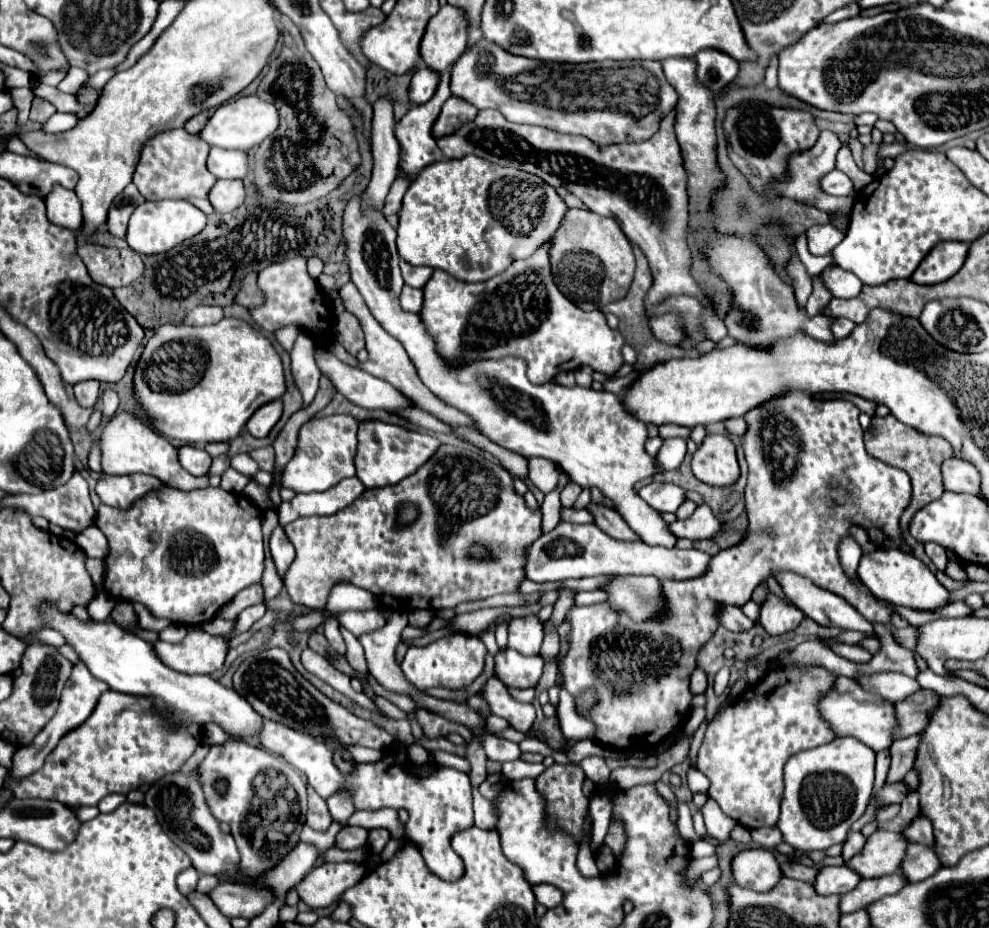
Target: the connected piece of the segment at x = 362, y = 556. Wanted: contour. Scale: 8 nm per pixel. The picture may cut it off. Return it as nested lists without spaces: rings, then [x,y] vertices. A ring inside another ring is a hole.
[[[441,445],[435,451],[435,455],[425,465],[421,465],[413,475],[405,477],[397,485],[367,489],[363,493],[363,497],[359,497],[359,501],[353,501],[347,509],[341,509],[335,515],[329,515],[329,517],[315,517],[315,515],[313,517],[301,517],[301,519],[289,523],[285,527],[285,533],[287,533],[289,541],[295,545],[295,549],[297,549],[295,563],[289,567],[289,571],[285,575],[289,597],[297,605],[311,607],[311,609],[325,609],[327,597],[329,597],[329,589],[333,589],[339,581],[345,581],[345,583],[353,583],[355,587],[361,587],[365,591],[371,591],[379,599],[379,603],[383,607],[393,609],[393,611],[399,611],[399,609],[405,609],[405,611],[415,611],[415,609],[441,611],[441,609],[453,609],[453,607],[457,607],[463,601],[487,599],[487,597],[499,595],[499,593],[519,593],[519,585],[521,585],[521,581],[525,581],[525,577],[523,577],[523,549],[527,549],[527,545],[531,545],[531,541],[537,541],[537,537],[541,535],[541,513],[539,511],[529,511],[525,507],[523,497],[519,497],[515,493],[515,489],[513,489],[513,477],[507,473],[507,469],[503,469],[499,465],[499,461],[495,461],[495,457],[491,457],[489,453],[485,455],[483,451],[479,451],[479,449],[471,447],[471,445],[457,445],[457,447]],[[403,505],[413,505],[419,511],[417,519],[407,523],[407,525],[399,523],[399,509]],[[475,545],[483,545],[491,553],[491,557],[473,557],[473,547]]]

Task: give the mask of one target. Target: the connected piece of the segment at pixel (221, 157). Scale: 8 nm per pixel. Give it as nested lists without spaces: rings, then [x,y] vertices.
[[[211,147],[207,169],[219,179],[243,179],[247,175],[247,153]]]

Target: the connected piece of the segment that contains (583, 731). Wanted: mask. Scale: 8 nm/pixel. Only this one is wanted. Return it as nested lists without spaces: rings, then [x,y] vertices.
[[[561,677],[557,679],[557,685],[561,687],[561,695],[559,695],[559,707],[557,707],[557,717],[561,723],[561,731],[567,739],[573,741],[583,741],[583,739],[597,739],[597,725],[581,715],[575,713],[575,703],[573,703],[573,695],[569,695],[563,685],[561,685]]]

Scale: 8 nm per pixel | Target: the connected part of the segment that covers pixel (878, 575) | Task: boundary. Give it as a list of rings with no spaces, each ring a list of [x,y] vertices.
[[[877,549],[869,555],[863,555],[857,573],[859,579],[869,587],[869,591],[875,597],[891,601],[899,607],[915,611],[937,611],[951,603],[949,591],[937,581],[937,577],[929,571],[929,567],[911,553],[903,553],[899,549],[889,549],[889,551]]]

